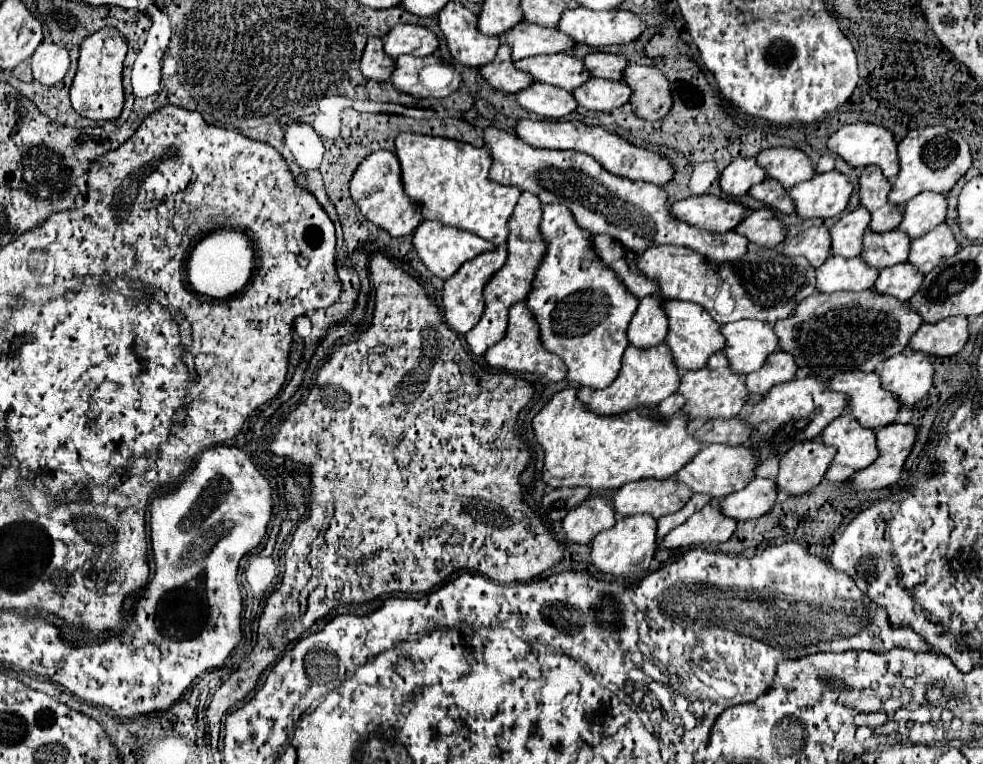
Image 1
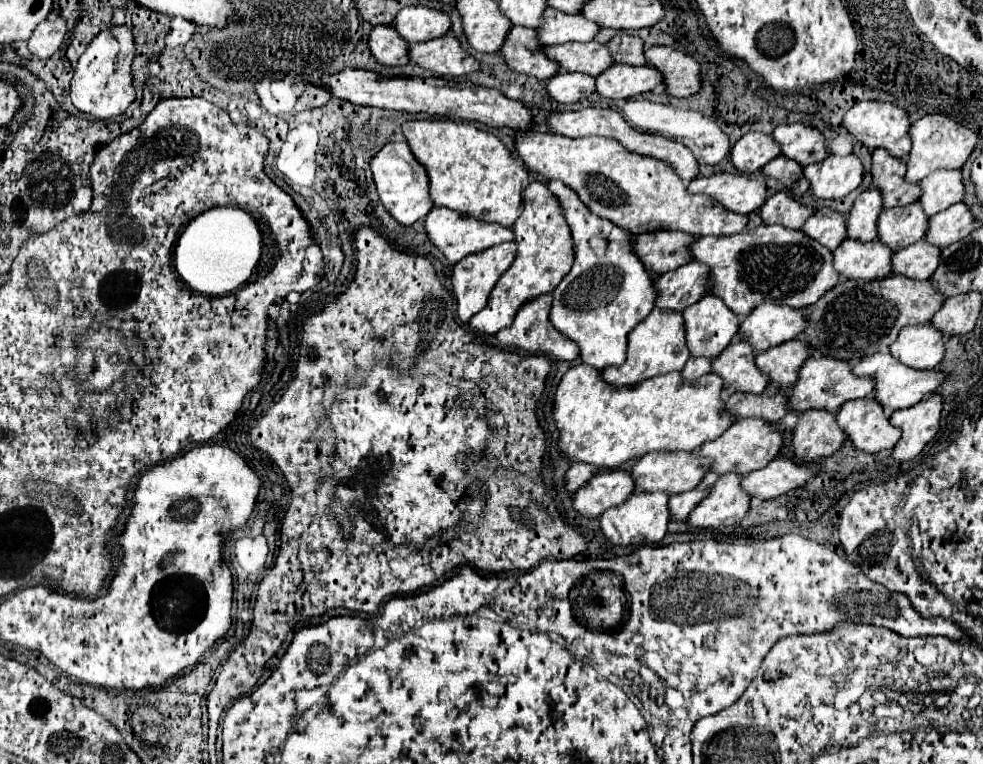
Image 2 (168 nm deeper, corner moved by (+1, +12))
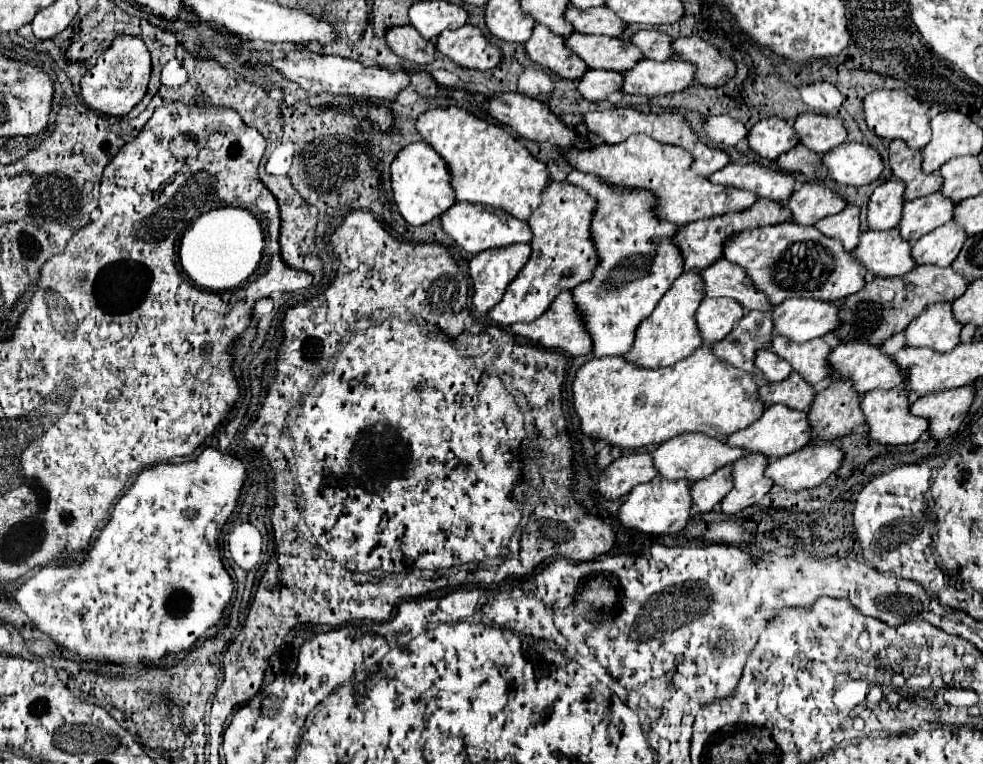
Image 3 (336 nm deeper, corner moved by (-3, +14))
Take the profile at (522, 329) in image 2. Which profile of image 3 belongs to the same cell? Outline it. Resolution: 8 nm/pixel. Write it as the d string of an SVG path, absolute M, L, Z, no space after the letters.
M566 290L566 292L560 292L554 302L550 304L550 308L538 318L538 320L532 320L528 324L512 324L510 330L520 336L520 338L526 338L526 340L532 340L544 348L554 348L554 350L560 350L564 354L570 354L570 356L586 356L590 350L592 350L592 340L590 336L586 334L584 326L582 326L582 320L580 316L576 314L576 304L572 300L572 294Z

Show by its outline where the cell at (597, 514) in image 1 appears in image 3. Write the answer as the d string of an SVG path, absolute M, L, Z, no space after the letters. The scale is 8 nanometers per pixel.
M628 454L614 460L598 478L598 492L604 500L620 500L638 484L654 480L658 474L650 454Z

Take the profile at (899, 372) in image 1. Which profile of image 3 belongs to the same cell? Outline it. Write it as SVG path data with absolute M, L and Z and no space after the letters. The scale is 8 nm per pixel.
M930 304L906 328L906 346L932 348L934 352L950 352L958 346L962 324L952 316L950 304Z

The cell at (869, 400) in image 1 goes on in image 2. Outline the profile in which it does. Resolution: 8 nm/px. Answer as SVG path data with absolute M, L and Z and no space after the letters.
M882 352L858 362L854 366L854 372L870 374L872 378L876 378L876 394L874 396L884 406L884 410L888 414L918 404L928 394L934 394L938 390L938 386L946 380L946 374L938 368L934 368L934 370L914 370L914 368L898 362L896 358L892 358L892 354L882 354Z

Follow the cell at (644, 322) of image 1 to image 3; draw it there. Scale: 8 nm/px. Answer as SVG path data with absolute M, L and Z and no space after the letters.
M720 258L712 266L704 268L700 272L700 278L704 282L704 298L726 296L734 298L748 310L762 310L762 312L772 310L764 294L752 286L744 270L736 264L730 264L726 258Z

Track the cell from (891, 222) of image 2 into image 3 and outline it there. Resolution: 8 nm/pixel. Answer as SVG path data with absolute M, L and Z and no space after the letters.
M940 192L906 202L902 220L898 224L902 240L916 242L924 234L946 224L948 220L952 220L952 208L954 204L948 198L940 196Z

